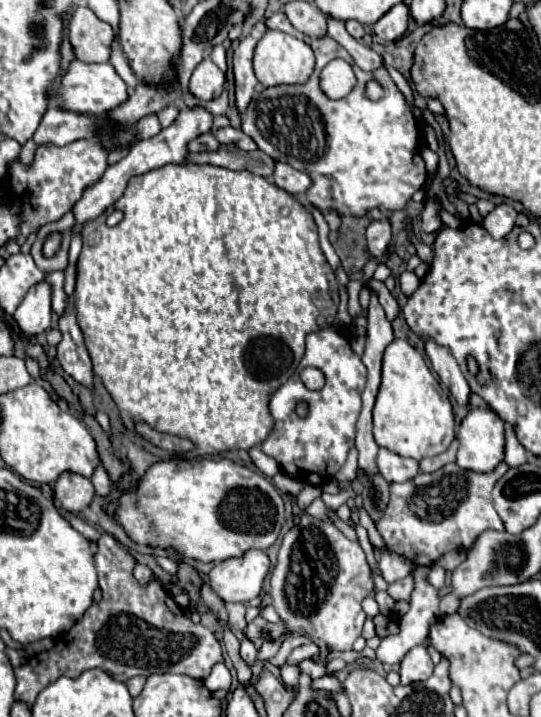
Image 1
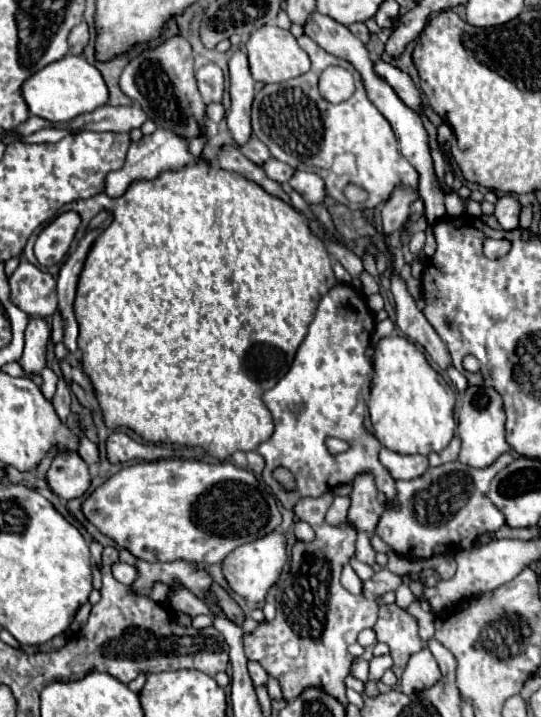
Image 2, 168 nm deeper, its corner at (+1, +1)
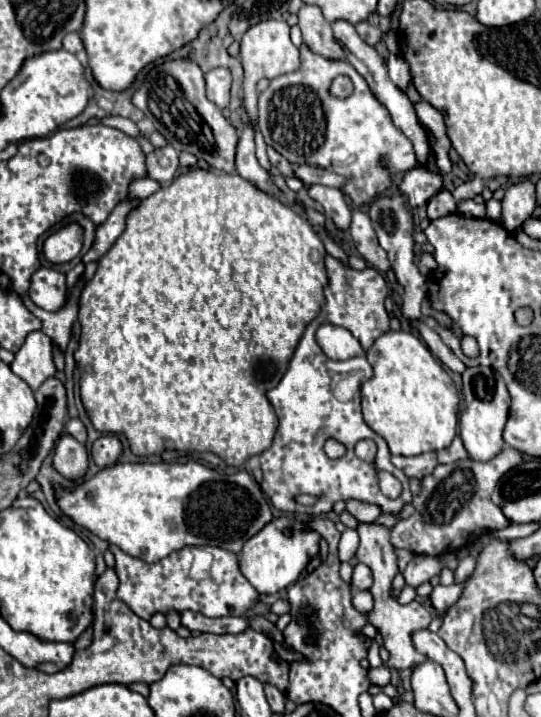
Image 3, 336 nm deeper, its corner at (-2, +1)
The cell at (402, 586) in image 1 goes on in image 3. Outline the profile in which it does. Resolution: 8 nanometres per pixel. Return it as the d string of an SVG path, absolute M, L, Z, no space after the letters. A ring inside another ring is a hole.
M358 563L358 565L354 567L350 587L352 587L352 589L370 589L370 587L372 587L372 571L370 571L364 563Z

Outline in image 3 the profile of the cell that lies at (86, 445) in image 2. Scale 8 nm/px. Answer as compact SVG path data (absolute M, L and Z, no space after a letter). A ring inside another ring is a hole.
M79 418L68 419L68 423L66 423L66 431L68 431L72 437L76 437L80 443L86 441L86 427L82 425L82 421L80 421Z

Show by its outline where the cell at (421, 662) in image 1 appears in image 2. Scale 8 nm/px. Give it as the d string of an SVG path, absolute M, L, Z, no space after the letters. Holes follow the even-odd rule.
M423 647L419 653L415 653L401 677L401 691L403 693L415 693L421 689L427 689L429 685L437 683L437 677L441 677L437 663L433 655L429 653L429 647Z

